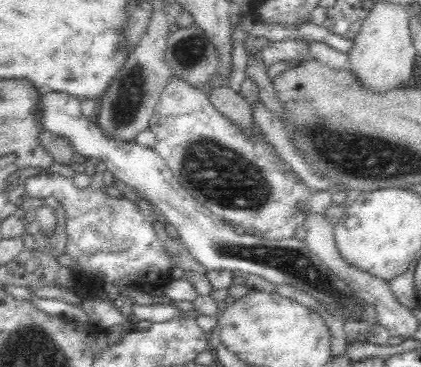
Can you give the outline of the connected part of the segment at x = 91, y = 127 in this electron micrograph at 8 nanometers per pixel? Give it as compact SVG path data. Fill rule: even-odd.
M42 91L38 102L38 121L42 130L68 139L72 147L86 158L102 160L113 176L136 188L146 199L160 208L166 223L178 231L184 248L206 267L206 270L240 270L243 274L262 276L274 285L290 285L314 296L328 312L344 320L364 320L369 305L355 294L351 286L334 274L305 242L287 238L273 241L246 234L218 219L208 208L196 201L172 175L166 161L154 149L135 141L118 140L99 129L94 119L82 113L82 104L68 93Z

